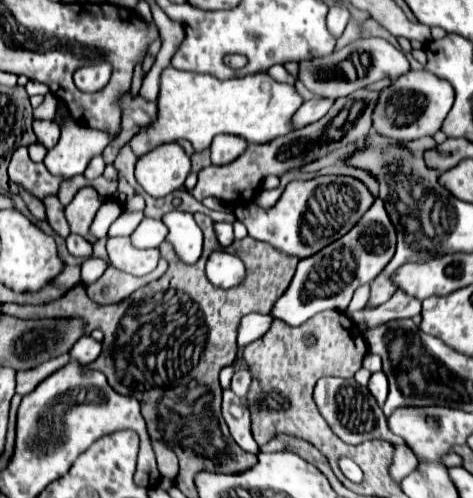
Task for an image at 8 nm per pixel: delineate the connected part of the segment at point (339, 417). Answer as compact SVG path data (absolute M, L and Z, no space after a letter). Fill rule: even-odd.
M324 376L316 382L314 386L314 402L328 422L328 426L334 430L334 434L346 442L346 444L362 444L366 440L382 438L392 444L404 444L404 440L388 430L386 416L382 408L378 406L376 398L370 394L368 388L360 386L356 380L344 380L344 378L334 378L334 376Z

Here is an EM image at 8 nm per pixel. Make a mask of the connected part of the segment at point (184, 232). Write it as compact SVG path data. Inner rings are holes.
M172 210L162 216L162 222L168 226L166 240L174 246L176 256L184 264L194 264L202 254L202 230L194 222L190 212Z

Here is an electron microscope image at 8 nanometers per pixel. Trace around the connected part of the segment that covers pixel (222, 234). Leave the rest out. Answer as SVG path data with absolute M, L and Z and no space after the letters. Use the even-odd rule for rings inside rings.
M218 222L216 224L216 236L218 236L218 242L222 246L228 246L234 242L234 232L232 232L232 224L228 222Z

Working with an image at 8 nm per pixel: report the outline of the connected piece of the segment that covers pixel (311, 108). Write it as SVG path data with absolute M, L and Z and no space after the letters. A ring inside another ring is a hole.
M312 98L308 102L304 102L300 106L300 110L296 110L296 116L292 116L292 126L300 128L300 126L308 126L308 122L316 122L318 118L322 118L332 106L332 100L328 98Z

